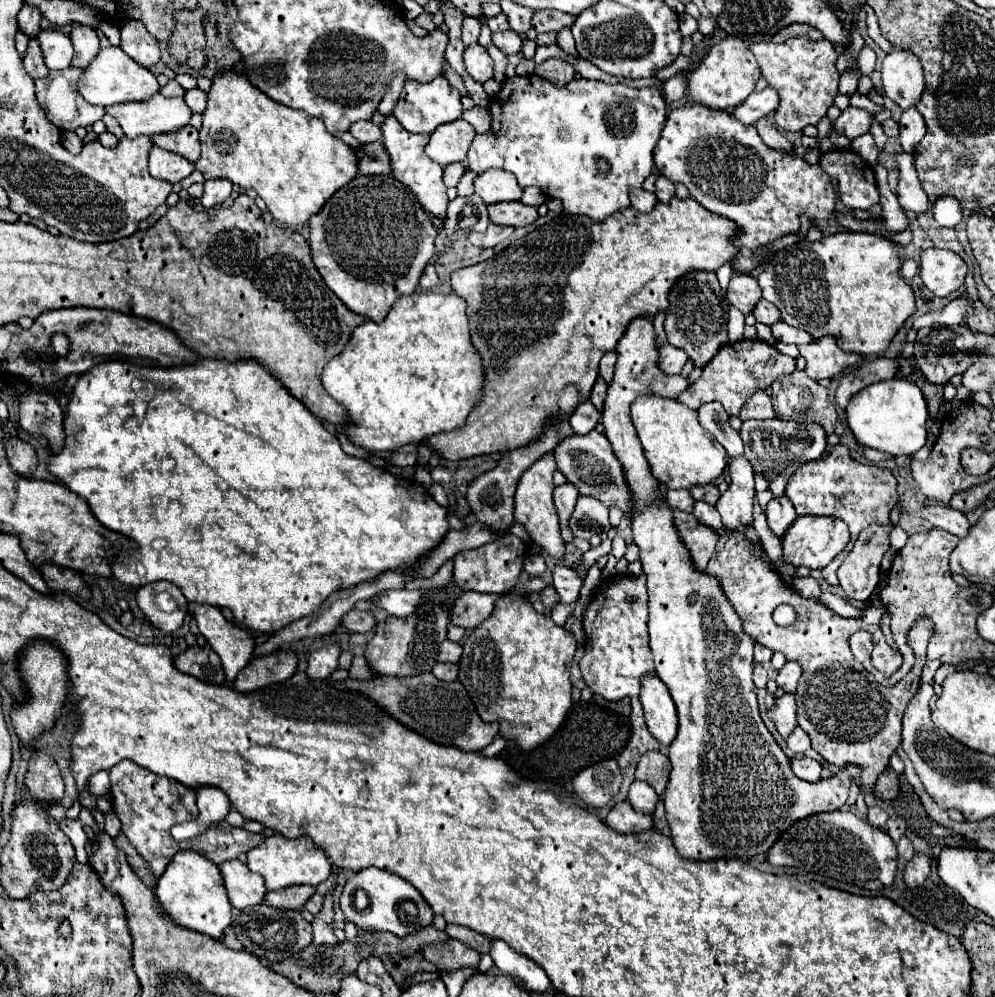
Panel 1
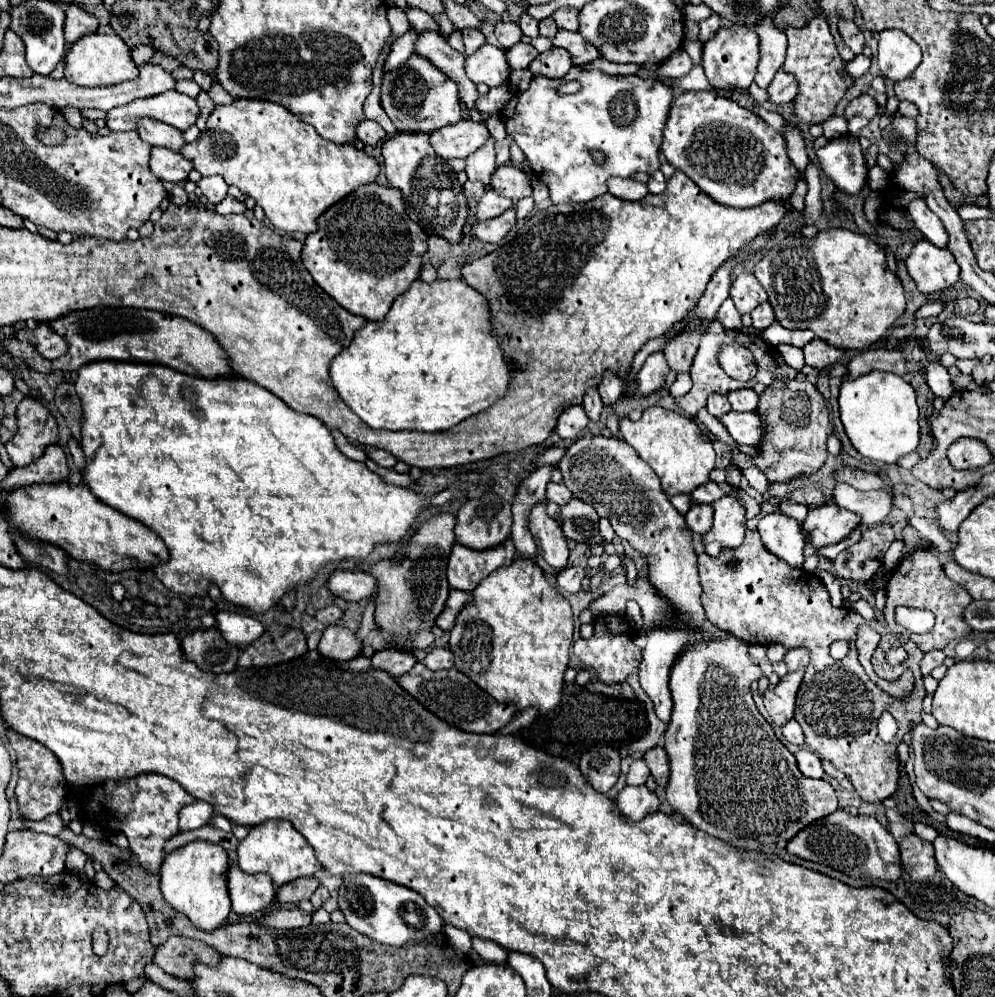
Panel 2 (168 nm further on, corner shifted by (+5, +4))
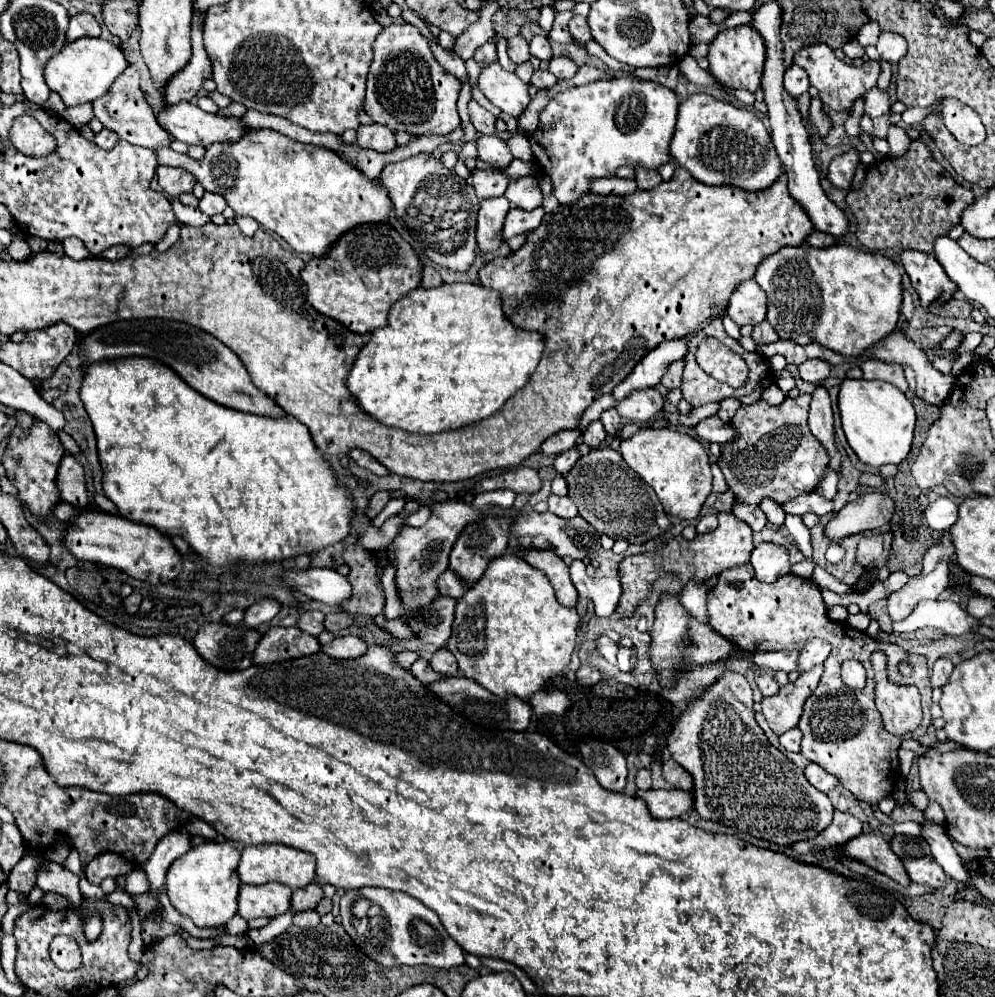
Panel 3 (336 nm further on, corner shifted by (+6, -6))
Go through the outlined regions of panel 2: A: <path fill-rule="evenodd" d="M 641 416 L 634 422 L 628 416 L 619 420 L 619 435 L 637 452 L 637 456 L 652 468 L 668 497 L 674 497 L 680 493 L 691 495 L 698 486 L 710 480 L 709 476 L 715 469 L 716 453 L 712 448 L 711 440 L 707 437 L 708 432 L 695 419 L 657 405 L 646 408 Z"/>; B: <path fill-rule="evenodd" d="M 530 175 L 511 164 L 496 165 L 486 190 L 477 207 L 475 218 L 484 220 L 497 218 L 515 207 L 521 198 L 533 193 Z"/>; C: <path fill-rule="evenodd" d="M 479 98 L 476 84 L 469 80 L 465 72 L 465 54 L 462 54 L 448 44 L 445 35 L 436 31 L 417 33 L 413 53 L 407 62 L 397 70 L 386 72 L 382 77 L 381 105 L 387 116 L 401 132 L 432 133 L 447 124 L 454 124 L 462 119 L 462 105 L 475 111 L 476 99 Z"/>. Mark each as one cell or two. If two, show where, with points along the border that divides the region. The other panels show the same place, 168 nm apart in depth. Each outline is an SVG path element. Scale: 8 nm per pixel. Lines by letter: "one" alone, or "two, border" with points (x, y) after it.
A: one
B: two, border (489, 189), (502, 195), (514, 202)
C: two, border (413, 53), (425, 58), (455, 83), (462, 104)

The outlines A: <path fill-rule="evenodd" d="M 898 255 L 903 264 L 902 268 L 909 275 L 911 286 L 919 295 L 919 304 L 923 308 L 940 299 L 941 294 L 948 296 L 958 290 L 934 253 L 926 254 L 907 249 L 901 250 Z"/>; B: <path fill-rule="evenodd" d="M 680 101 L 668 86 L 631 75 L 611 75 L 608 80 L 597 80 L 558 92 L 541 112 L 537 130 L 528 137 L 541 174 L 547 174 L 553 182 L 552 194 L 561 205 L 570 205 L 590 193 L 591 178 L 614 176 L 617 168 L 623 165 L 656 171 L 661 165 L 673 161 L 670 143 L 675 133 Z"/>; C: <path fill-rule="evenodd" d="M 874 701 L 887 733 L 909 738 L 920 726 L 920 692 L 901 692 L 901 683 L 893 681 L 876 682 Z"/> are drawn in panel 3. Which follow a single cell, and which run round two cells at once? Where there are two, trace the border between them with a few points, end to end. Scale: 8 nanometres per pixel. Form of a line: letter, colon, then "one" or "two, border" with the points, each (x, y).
A: one
B: one
C: one

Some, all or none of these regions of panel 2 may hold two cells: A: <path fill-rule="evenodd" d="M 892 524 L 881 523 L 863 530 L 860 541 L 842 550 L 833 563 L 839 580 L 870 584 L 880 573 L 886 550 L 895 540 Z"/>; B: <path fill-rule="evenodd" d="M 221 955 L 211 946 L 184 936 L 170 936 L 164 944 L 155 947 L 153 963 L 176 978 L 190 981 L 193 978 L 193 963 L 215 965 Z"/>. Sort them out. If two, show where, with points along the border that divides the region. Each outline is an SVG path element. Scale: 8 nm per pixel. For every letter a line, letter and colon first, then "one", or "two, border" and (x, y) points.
A: one
B: one

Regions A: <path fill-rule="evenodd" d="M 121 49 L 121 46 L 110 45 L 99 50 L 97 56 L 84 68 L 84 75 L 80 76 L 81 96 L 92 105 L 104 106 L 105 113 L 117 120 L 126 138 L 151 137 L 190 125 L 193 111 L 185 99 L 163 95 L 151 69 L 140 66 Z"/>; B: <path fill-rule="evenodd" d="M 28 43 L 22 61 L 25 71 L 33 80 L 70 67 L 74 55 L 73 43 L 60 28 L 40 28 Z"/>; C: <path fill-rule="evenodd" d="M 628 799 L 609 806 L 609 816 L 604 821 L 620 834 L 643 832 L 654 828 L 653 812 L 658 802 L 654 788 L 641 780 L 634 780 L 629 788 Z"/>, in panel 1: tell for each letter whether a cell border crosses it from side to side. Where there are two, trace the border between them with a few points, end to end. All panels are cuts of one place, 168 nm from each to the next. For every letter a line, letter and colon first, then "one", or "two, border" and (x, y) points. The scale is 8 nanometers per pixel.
A: two, border (159, 91), (146, 99), (117, 102), (105, 107)
B: two, border (34, 36), (40, 48), (43, 63), (50, 72)
C: two, border (628, 798), (628, 802), (638, 811), (652, 813)

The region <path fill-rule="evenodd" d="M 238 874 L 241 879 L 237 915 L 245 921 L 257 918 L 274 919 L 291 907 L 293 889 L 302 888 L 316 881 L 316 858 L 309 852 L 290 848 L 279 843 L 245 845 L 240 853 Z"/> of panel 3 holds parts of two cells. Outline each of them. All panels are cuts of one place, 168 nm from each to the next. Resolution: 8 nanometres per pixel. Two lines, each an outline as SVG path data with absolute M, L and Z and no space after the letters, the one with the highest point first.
M279 843L245 845L240 853L238 874L242 884L256 886L267 882L280 882L291 889L302 888L316 881L316 858L309 852L290 848Z
M274 881L256 886L242 884L238 894L237 915L245 921L274 919L292 910L292 892L290 886Z

